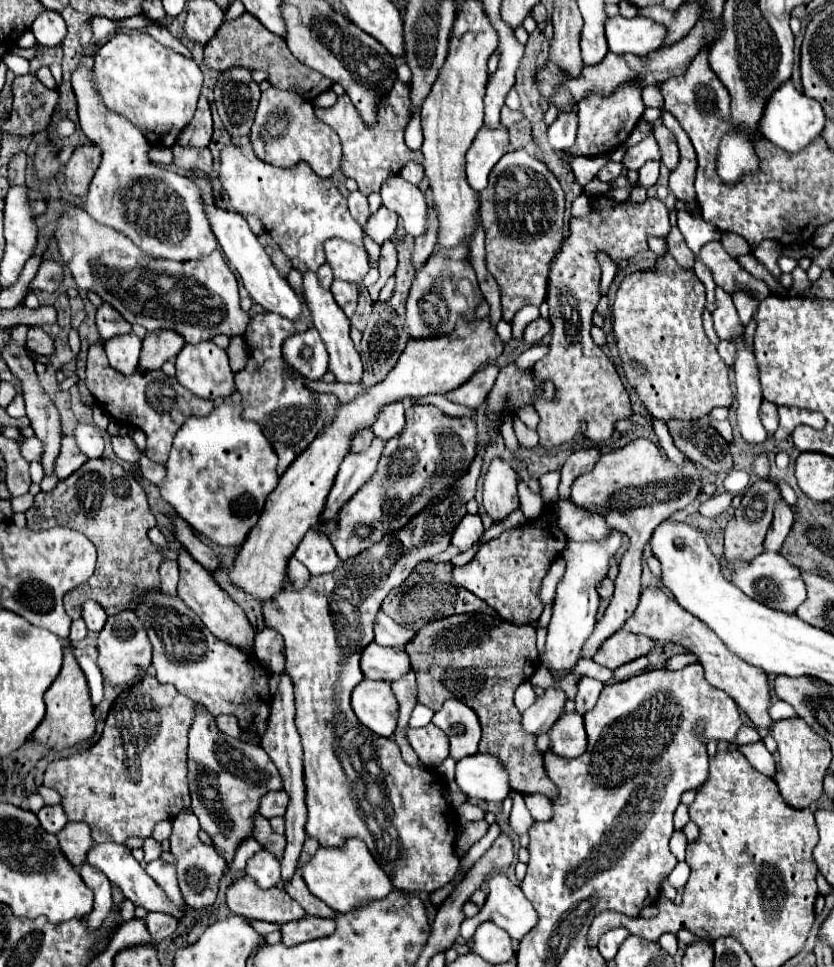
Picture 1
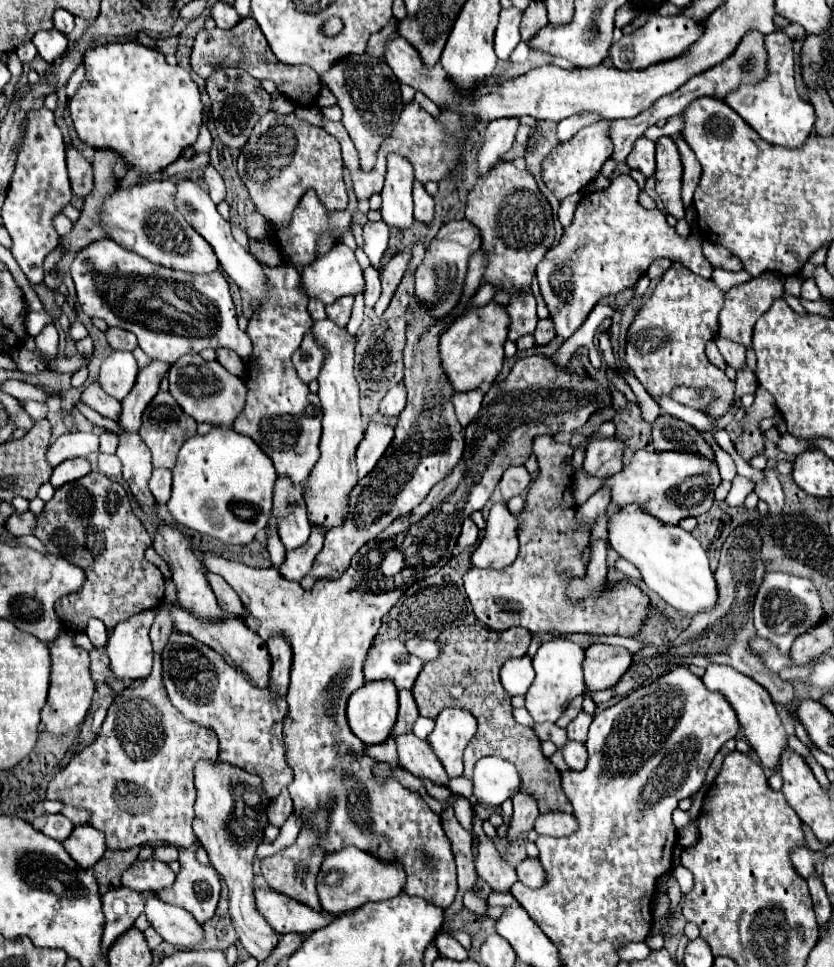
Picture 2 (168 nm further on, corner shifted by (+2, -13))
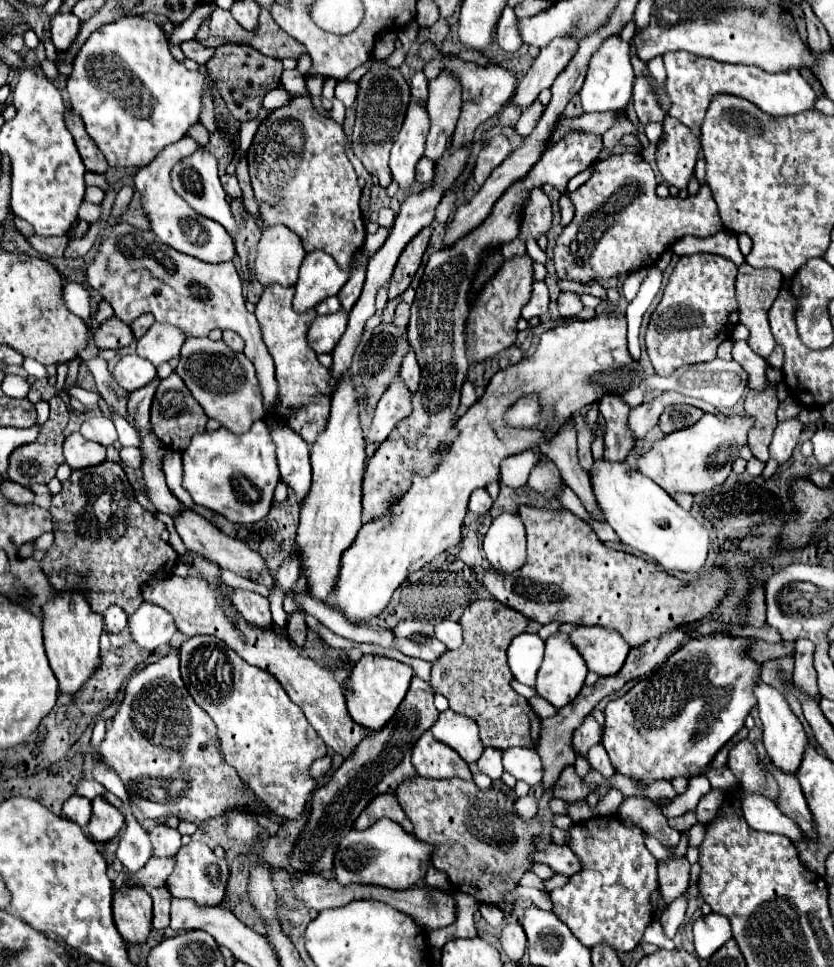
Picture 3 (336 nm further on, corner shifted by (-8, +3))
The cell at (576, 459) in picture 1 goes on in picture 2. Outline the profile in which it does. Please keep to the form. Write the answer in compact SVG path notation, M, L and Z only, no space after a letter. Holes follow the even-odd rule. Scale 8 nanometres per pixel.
M619 438L591 440L591 444L587 444L583 470L587 476L595 478L611 476L623 468L621 456L623 456L623 442Z

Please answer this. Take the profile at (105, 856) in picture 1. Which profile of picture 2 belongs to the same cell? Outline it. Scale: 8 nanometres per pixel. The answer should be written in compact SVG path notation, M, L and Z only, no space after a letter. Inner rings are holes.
M139 892L145 900L143 914L151 922L151 928L169 944L177 944L183 948L193 948L203 940L201 926L187 912L173 904L163 902L155 892Z

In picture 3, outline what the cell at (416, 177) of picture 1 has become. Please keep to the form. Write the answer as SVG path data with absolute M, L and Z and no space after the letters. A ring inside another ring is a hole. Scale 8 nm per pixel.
M423 158L423 160L419 160L419 164L417 164L417 168L415 168L415 180L417 180L419 184L431 184L433 172L435 172L433 162L427 160L427 158Z

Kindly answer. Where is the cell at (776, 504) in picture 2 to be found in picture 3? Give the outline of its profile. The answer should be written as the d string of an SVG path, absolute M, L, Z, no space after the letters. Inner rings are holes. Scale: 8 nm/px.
M787 418L777 424L775 434L773 434L773 442L769 446L769 454L773 458L777 458L779 464L787 462L787 458L793 454L797 442L799 442L801 430L803 430L803 422L799 418Z

